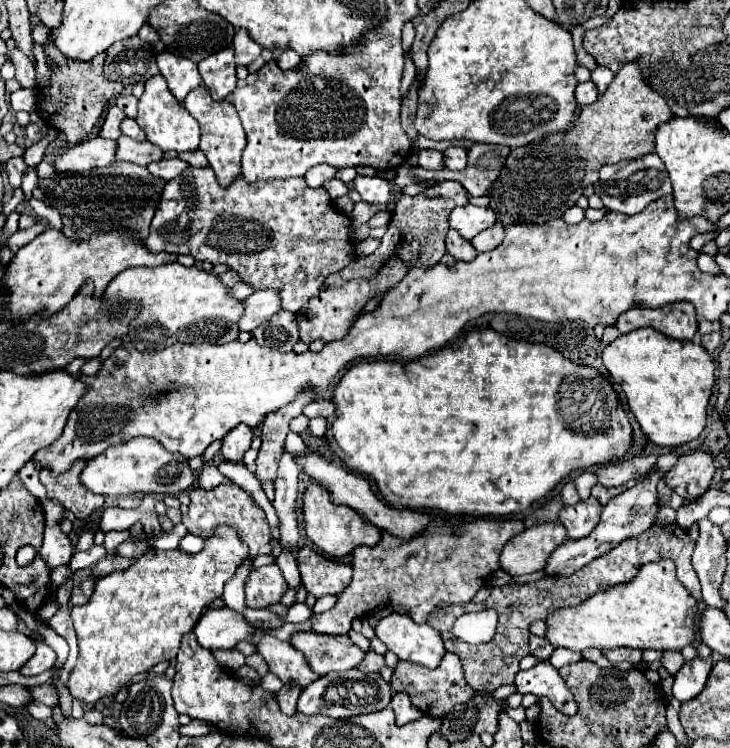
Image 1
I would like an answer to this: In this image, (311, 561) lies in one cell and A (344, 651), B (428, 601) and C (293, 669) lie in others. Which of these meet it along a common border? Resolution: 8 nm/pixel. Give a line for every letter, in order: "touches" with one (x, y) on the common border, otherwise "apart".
A: apart
B: touches (351, 579)
C: apart

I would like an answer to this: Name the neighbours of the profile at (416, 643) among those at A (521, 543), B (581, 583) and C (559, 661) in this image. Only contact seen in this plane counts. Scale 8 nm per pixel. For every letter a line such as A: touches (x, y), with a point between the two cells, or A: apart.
A: apart
B: touches (433, 627)
C: apart

